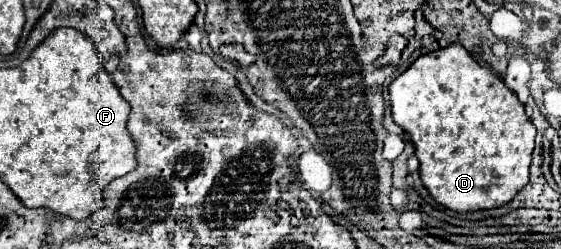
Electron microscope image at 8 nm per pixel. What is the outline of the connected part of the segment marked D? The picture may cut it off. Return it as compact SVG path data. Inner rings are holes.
M460 43L418 57L388 85L388 91L392 117L412 137L420 161L420 179L436 203L460 213L502 207L528 183L536 127L504 81L492 69L480 67Z

